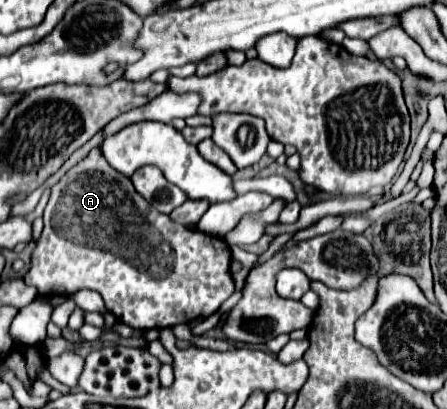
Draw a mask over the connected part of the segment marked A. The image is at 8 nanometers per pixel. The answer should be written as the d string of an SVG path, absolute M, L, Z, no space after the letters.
M98 151L98 155L90 155L90 159L86 159L86 163L78 163L74 165L70 171L66 171L64 177L60 177L60 181L52 187L50 193L50 201L44 209L44 231L40 241L36 243L36 249L32 253L32 267L30 271L24 275L26 285L36 287L40 295L72 295L74 291L80 289L94 289L102 295L106 309L116 315L116 319L120 323L130 325L132 329L138 331L146 331L146 329L166 329L166 327L174 327L178 323L192 323L196 319L200 319L202 315L212 315L232 293L234 293L234 281L230 275L230 247L224 239L214 237L214 235L206 235L202 231L192 231L188 227L182 227L174 221L168 219L168 215L162 215L154 209L146 209L146 201L134 191L134 185L130 179L126 179L124 175L118 175L118 171L114 171L106 159L102 159L102 153Z

